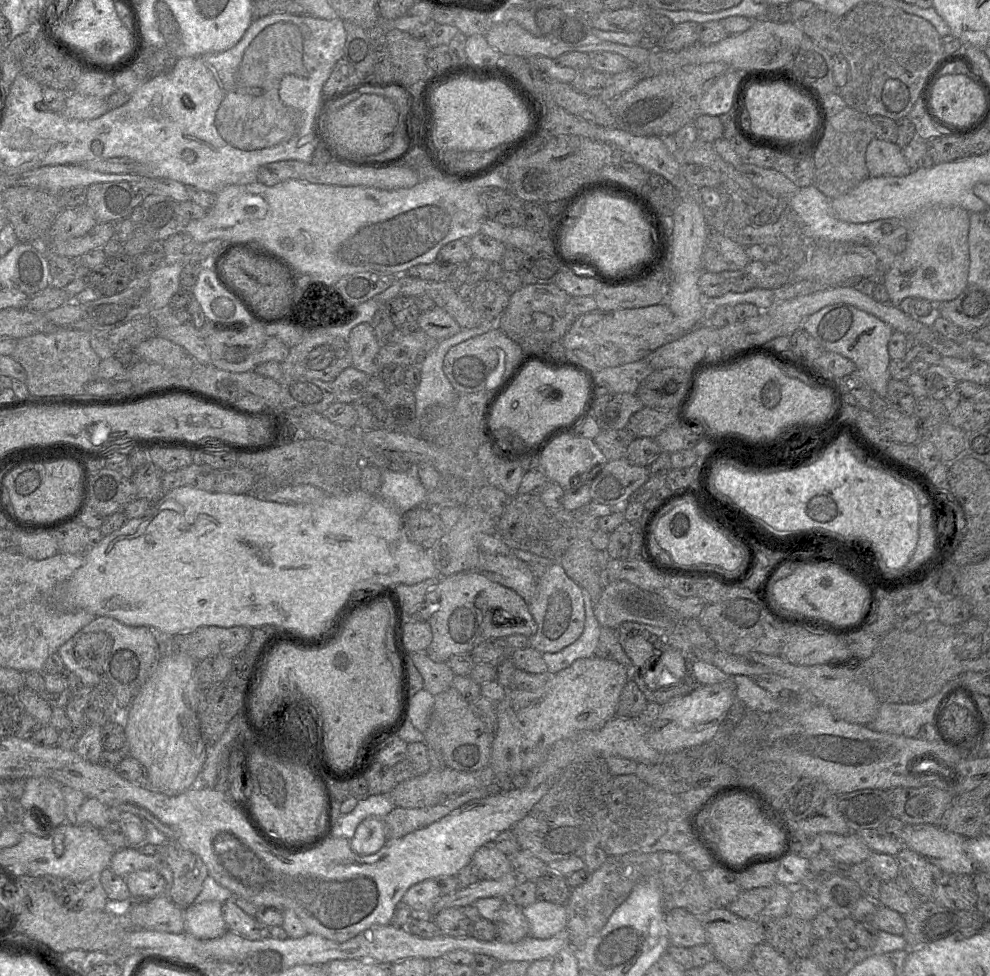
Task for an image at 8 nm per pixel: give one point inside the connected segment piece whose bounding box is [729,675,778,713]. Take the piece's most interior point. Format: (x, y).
(754, 697)

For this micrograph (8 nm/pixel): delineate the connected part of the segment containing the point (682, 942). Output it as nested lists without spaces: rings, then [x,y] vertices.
[[[675,908],[665,912],[668,938],[671,945],[691,948],[706,944],[704,927],[697,916]]]

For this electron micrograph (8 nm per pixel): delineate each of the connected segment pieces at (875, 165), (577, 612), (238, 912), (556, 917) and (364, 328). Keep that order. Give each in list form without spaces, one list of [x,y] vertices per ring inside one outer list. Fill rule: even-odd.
[[[877,137],[869,143],[866,149],[865,162],[869,175],[873,177],[900,177],[911,172],[902,149],[896,143]]]
[[[558,562],[550,564],[537,580],[529,611],[537,624],[537,630],[529,638],[529,644],[540,653],[556,653],[574,643],[582,634],[585,625],[584,592],[567,576]]]
[[[233,902],[222,903],[222,916],[228,931],[249,939],[260,940],[270,938],[269,926],[248,915]]]
[[[537,900],[522,908],[530,926],[530,936],[548,939],[566,930],[568,914],[565,905]]]
[[[361,323],[351,331],[348,343],[351,351],[352,366],[374,376],[379,373],[377,354],[381,343],[374,334],[370,323]]]

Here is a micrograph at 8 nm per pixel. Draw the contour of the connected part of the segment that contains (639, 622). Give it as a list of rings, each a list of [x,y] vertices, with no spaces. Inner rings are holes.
[[[615,580],[602,589],[600,598],[593,605],[594,615],[601,628],[615,628],[621,646],[631,660],[631,678],[644,693],[648,702],[665,704],[669,700],[685,695],[698,683],[692,681],[692,666],[695,661],[713,663],[716,644],[698,618],[680,616],[675,609],[666,605],[655,592],[643,590],[624,580]],[[664,650],[679,651],[685,659],[686,675],[681,684],[652,689],[645,683],[645,665],[653,656]]]

